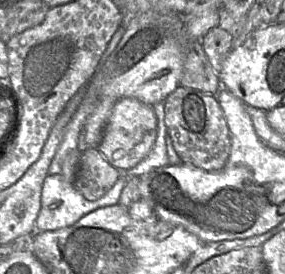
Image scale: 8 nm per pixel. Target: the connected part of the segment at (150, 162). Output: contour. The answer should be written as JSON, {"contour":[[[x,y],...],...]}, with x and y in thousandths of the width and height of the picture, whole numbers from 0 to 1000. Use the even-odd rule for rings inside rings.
{"contour":[[[575,369],[547,376],[537,398],[551,431],[551,496],[540,533],[495,591],[463,617],[439,624],[435,639],[449,650],[488,646],[540,617],[593,602],[579,526],[586,467],[579,453]]]}

